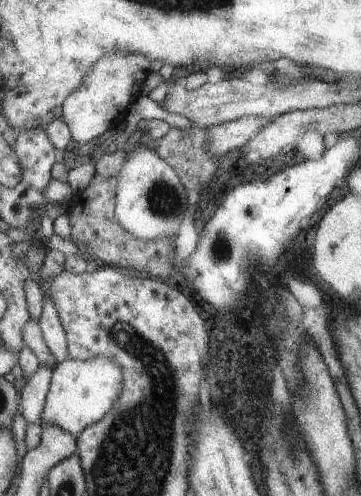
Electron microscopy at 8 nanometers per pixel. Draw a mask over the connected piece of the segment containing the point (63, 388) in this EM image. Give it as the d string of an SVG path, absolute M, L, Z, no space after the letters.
M99 354L90 360L68 359L58 363L51 384L44 420L79 437L89 426L106 418L124 394L124 368L111 354Z

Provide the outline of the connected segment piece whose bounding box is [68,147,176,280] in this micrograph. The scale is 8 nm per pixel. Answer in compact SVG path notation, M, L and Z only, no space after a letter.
M130 149L117 150L113 154L105 154L97 162L98 170L96 170L96 178L92 180L88 188L80 190L75 193L72 202L68 205L68 214L71 220L71 236L73 241L78 244L80 252L90 256L97 264L117 266L118 268L132 268L138 272L150 272L152 278L163 278L168 280L176 277L176 272L172 272L172 264L176 268L174 263L174 253L176 250L176 244L174 243L175 237L170 238L154 238L154 240L144 240L144 238L136 238L130 230L128 230L117 216L118 206L118 193L120 186L120 174L124 170L124 165L130 156Z

